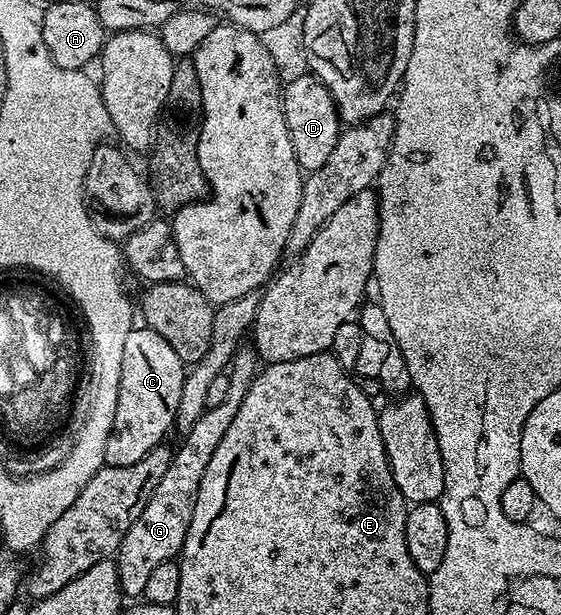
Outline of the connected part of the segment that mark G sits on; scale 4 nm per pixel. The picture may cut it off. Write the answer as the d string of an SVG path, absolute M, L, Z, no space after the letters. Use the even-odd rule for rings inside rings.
M242 347L234 355L230 368L227 370L230 379L230 391L226 393L226 400L218 403L218 407L207 407L203 415L190 427L190 431L183 434L180 446L175 446L170 467L166 467L166 475L158 482L158 487L154 487L154 495L142 507L142 515L134 519L134 527L126 531L126 539L122 539L120 550L117 551L114 558L116 570L118 571L118 583L120 592L125 598L140 599L144 596L144 588L150 580L151 573L154 572L161 563L179 558L180 549L186 543L186 531L190 531L190 515L194 515L194 503L198 495L198 487L202 483L202 475L206 475L206 466L210 463L210 458L214 456L214 451L218 443L222 443L222 438L226 435L226 430L230 428L230 423L234 423L234 415L238 415L238 407L242 407L242 399L246 399L246 391L252 386L252 378L258 372L258 358L255 348Z

